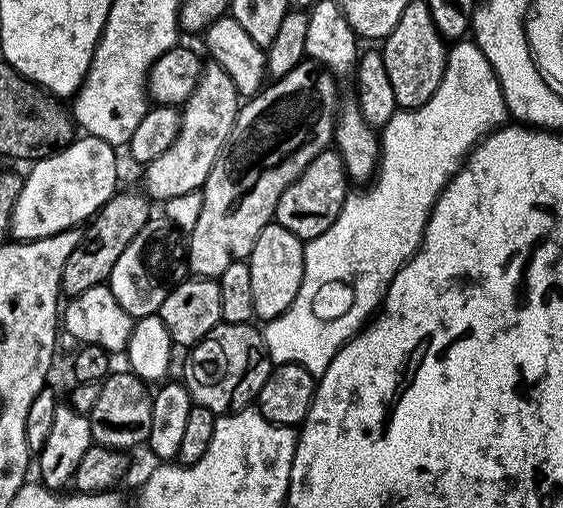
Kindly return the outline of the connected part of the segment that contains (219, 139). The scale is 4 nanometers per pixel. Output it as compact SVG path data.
M213 63L203 64L196 91L192 91L186 104L181 106L182 126L176 141L168 147L168 151L164 151L164 155L152 159L144 167L146 196L155 202L165 203L168 199L176 199L176 195L201 190L232 131L239 108L240 98L232 79L228 79L228 71Z

